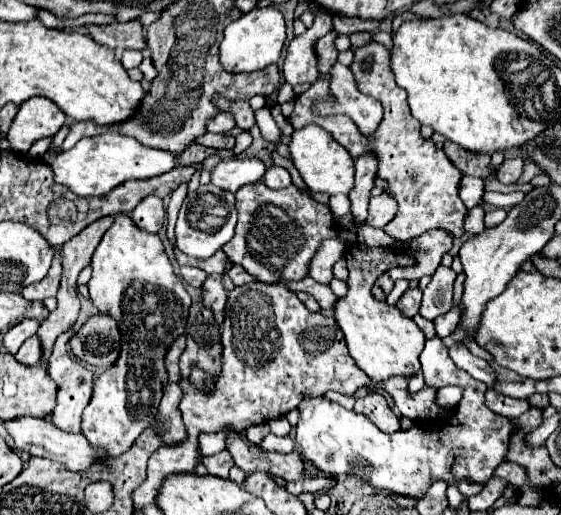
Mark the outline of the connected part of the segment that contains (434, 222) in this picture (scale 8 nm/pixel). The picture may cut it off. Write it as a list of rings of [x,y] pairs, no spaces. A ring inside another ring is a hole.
[[[373,41],[354,50],[354,62],[350,68],[354,72],[358,88],[364,94],[378,98],[384,106],[384,120],[380,124],[380,132],[372,140],[364,138],[354,122],[346,115],[316,116],[316,112],[312,112],[312,104],[316,104],[316,100],[328,100],[326,80],[318,80],[318,84],[314,84],[310,90],[296,96],[296,108],[290,114],[290,124],[294,128],[304,128],[308,124],[318,124],[326,128],[334,136],[334,140],[340,142],[354,158],[366,152],[368,148],[376,150],[378,176],[390,182],[386,192],[390,192],[398,200],[398,214],[394,216],[392,222],[384,226],[384,232],[390,234],[392,238],[410,240],[414,236],[424,234],[430,228],[444,228],[450,234],[454,234],[454,238],[462,236],[464,234],[462,224],[468,214],[468,208],[458,198],[462,172],[446,158],[444,152],[436,150],[432,140],[422,138],[420,122],[408,112],[408,94],[404,92],[404,88],[396,86],[396,80],[392,76],[389,51],[383,45]],[[368,58],[372,58],[372,64],[370,64],[370,70],[366,72],[364,62]]]

